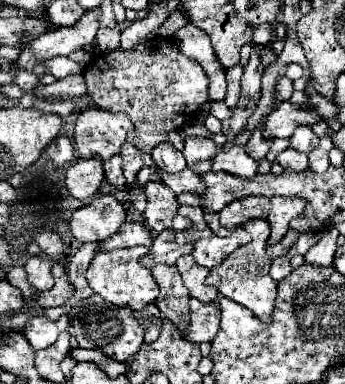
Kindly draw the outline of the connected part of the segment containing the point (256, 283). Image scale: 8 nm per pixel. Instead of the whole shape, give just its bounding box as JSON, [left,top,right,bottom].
[207,219,277,323]

